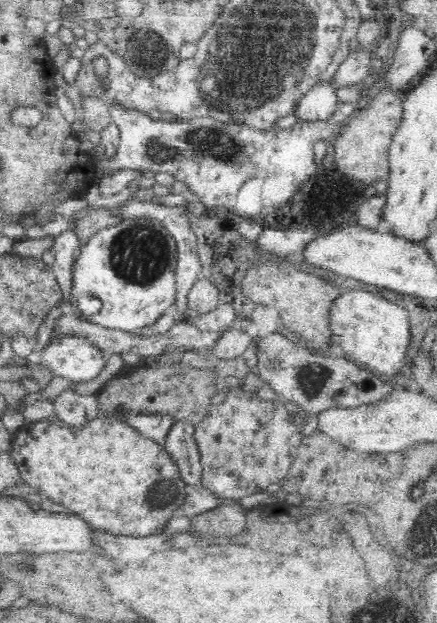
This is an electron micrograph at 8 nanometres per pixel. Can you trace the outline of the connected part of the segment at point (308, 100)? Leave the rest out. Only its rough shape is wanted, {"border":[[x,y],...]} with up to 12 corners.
{"border":[[320,81],[298,105],[297,119],[327,121],[338,103],[337,83]]}

